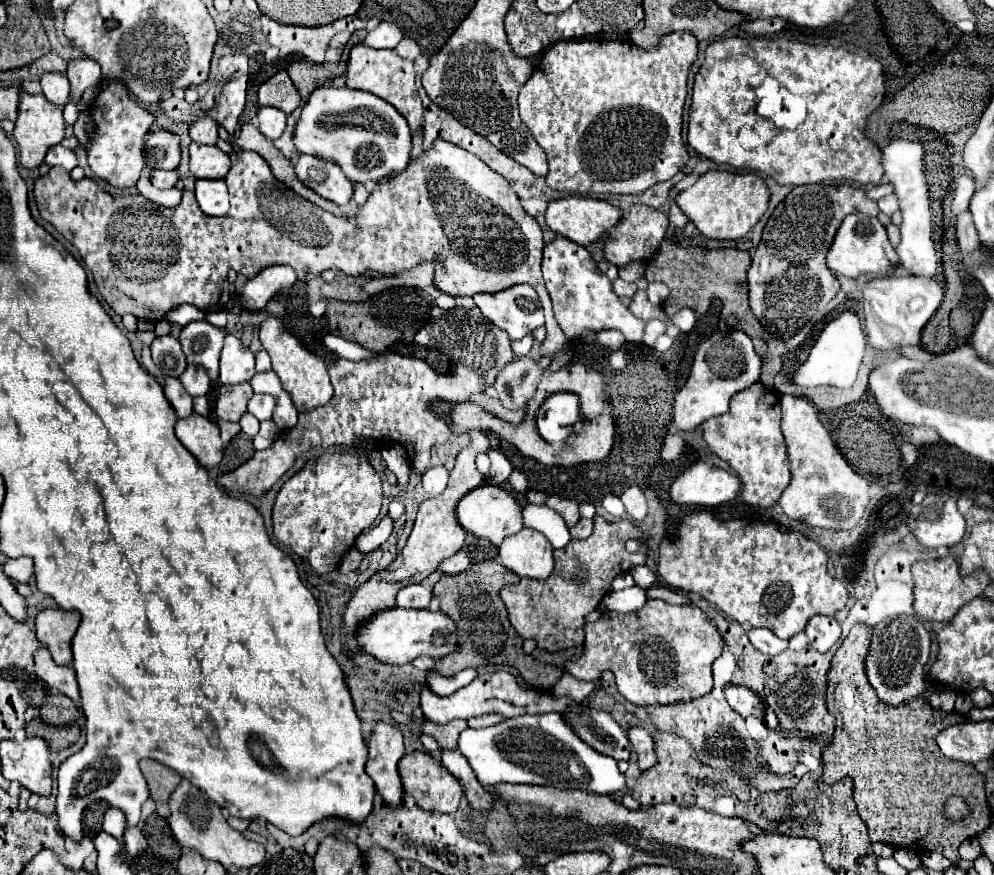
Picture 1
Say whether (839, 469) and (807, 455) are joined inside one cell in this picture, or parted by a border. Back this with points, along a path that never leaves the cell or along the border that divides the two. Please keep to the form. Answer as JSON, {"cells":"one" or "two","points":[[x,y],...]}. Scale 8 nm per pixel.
{"cells":"one","points":[[823,462]]}

